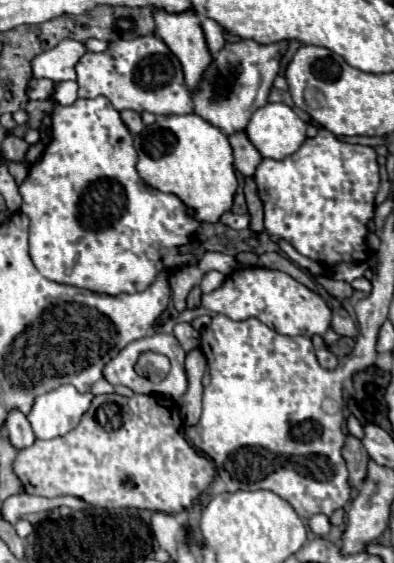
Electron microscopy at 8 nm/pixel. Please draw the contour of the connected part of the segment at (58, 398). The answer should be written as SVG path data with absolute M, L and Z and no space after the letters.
M58 386L36 398L28 412L28 422L32 424L36 438L48 440L74 430L82 414L88 410L90 400L90 392L82 394L74 386Z

